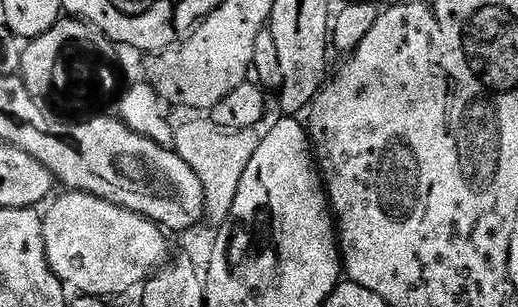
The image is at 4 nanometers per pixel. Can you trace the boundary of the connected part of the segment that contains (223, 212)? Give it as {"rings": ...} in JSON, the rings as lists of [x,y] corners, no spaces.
{"rings":[[[210,118],[190,120],[175,127],[173,149],[188,162],[188,166],[192,166],[196,178],[200,178],[200,186],[204,186],[204,212],[209,219],[211,216],[222,222],[229,217],[240,178],[244,178],[244,170],[248,170],[248,162],[252,162],[252,154],[256,154],[259,139],[257,131],[227,132],[225,128],[218,128]]]}

